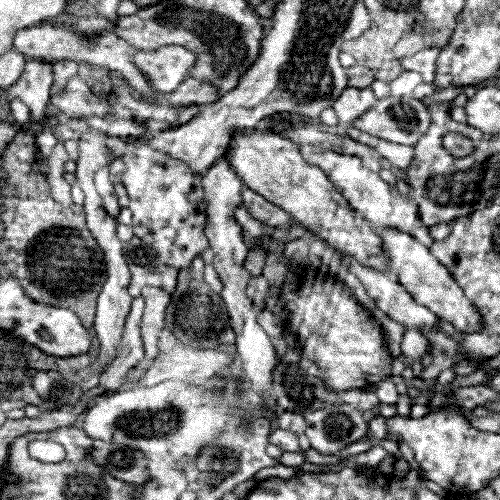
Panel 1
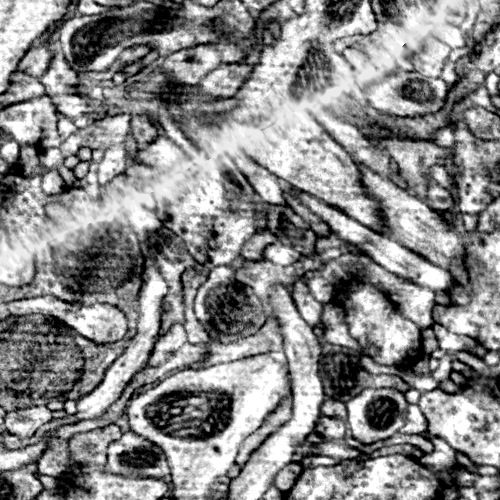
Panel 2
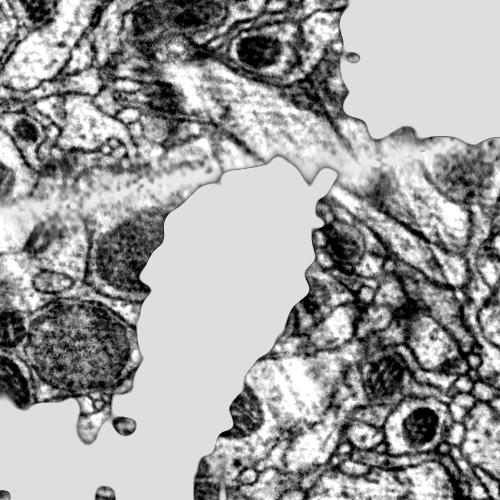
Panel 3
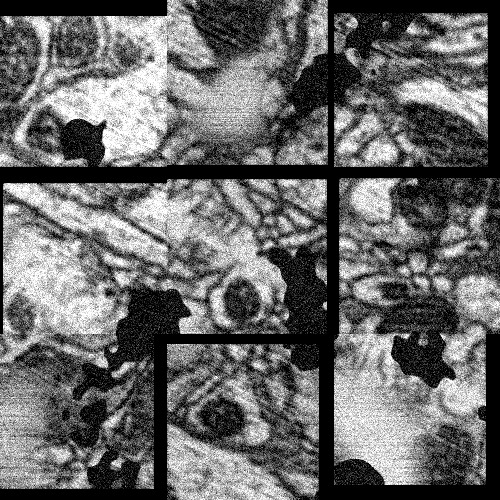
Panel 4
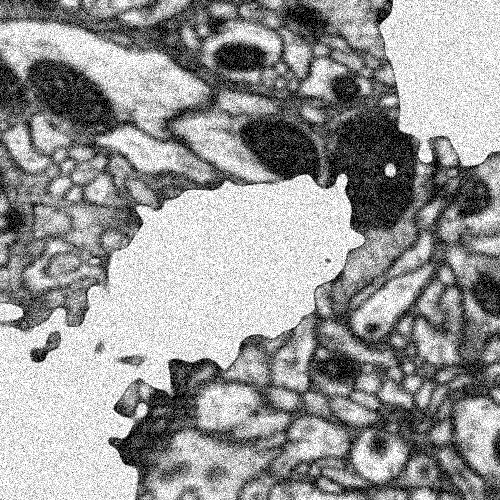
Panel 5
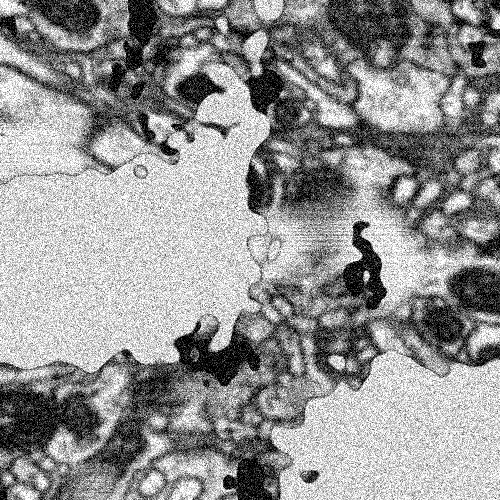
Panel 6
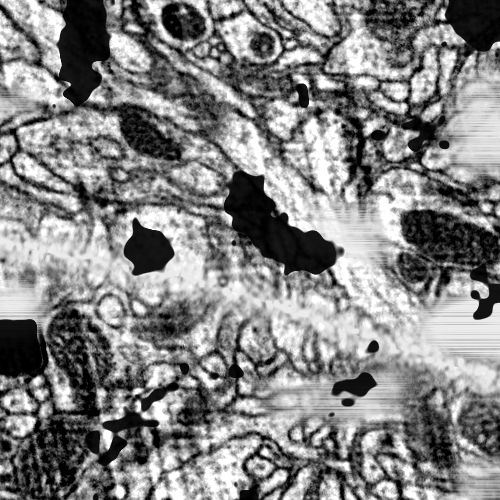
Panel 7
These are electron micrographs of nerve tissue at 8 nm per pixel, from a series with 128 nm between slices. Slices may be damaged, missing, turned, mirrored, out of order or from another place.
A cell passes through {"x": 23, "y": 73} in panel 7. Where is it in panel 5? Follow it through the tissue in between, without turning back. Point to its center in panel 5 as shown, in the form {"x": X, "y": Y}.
{"x": 150, "y": 157}

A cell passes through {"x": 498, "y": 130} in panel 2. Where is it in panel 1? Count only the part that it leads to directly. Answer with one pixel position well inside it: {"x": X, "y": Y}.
{"x": 458, "y": 146}

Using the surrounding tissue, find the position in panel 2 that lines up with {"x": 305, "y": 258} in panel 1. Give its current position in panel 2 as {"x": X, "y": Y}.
{"x": 339, "y": 242}

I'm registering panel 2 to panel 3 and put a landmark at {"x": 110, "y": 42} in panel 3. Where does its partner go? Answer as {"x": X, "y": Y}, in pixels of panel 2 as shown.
{"x": 56, "y": 59}

